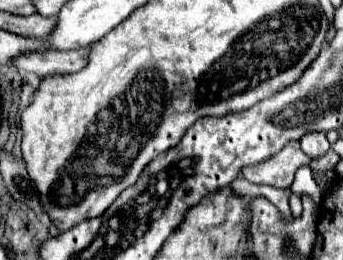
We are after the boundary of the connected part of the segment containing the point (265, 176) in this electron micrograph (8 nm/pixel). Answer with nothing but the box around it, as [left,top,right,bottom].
[244,141,310,187]

